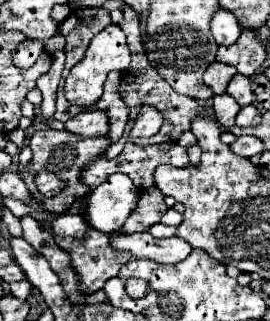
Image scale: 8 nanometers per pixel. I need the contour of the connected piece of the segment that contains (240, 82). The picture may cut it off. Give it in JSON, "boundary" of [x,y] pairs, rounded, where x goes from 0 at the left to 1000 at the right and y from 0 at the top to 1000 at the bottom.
{"boundary":[[[870,231],[841,268],[841,293],[878,312],[878,324],[915,330],[937,318],[937,280],[930,280],[930,243],[900,231]]]}

